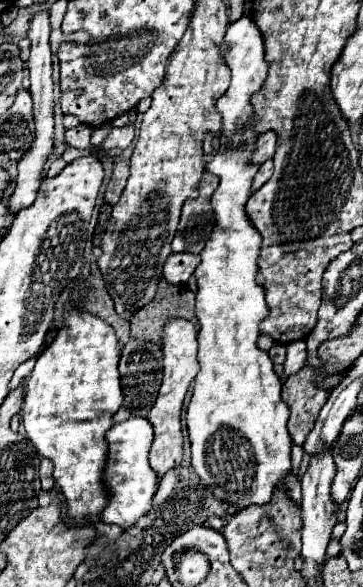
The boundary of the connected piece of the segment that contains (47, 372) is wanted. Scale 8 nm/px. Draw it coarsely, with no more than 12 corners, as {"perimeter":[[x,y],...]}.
{"perimeter":[[68,313],[22,423],[66,515],[100,515],[124,403],[114,329]]}

